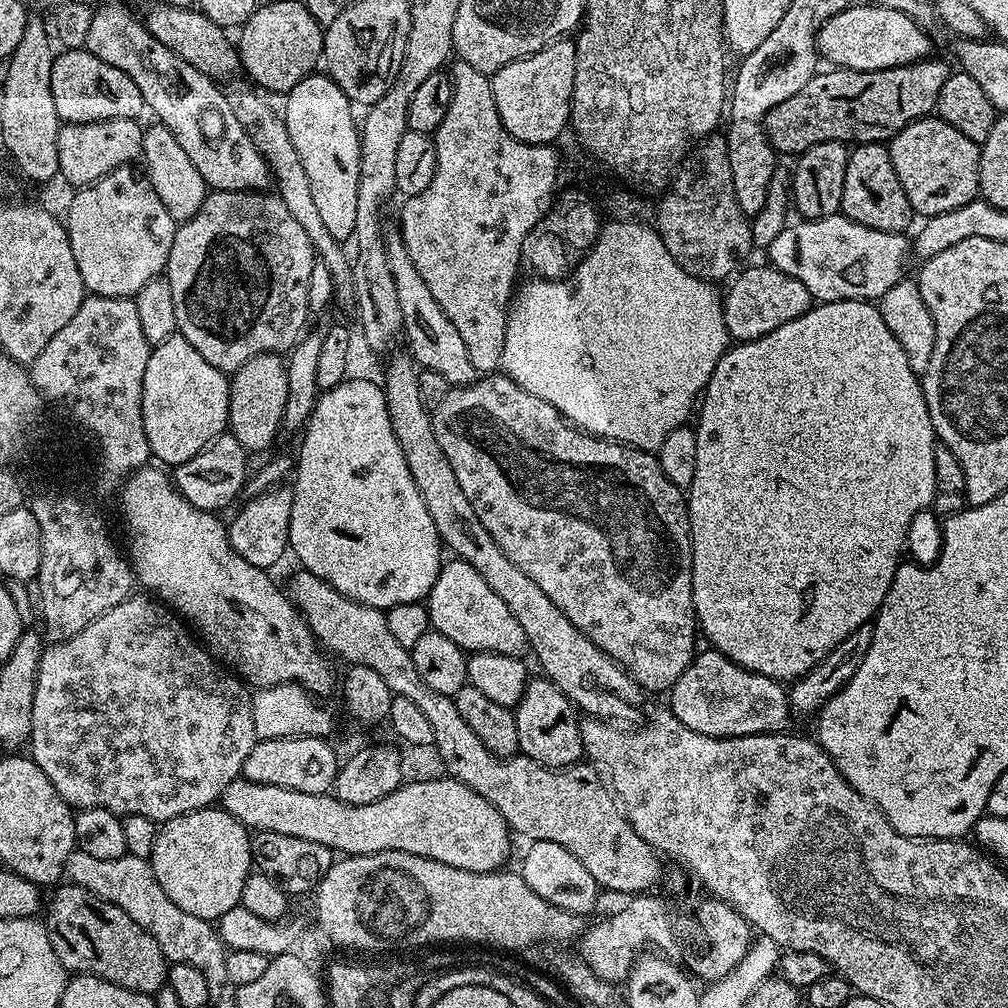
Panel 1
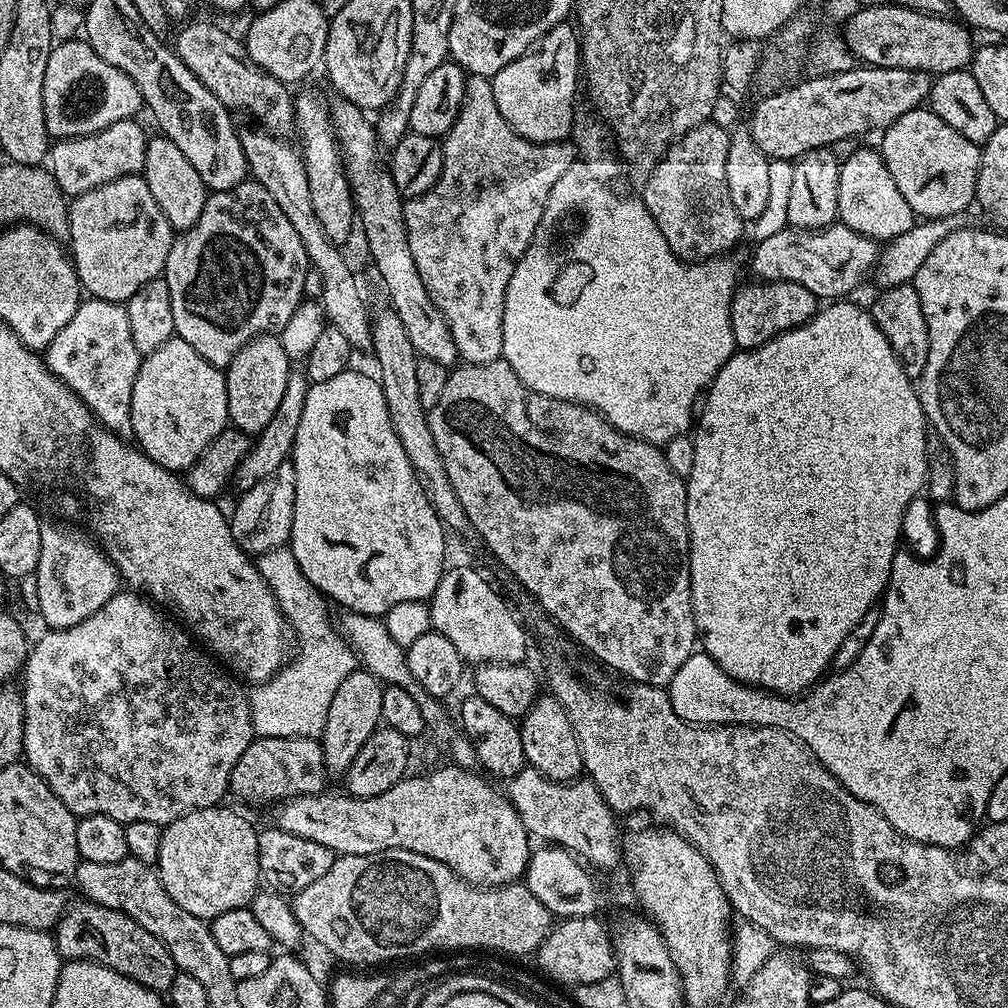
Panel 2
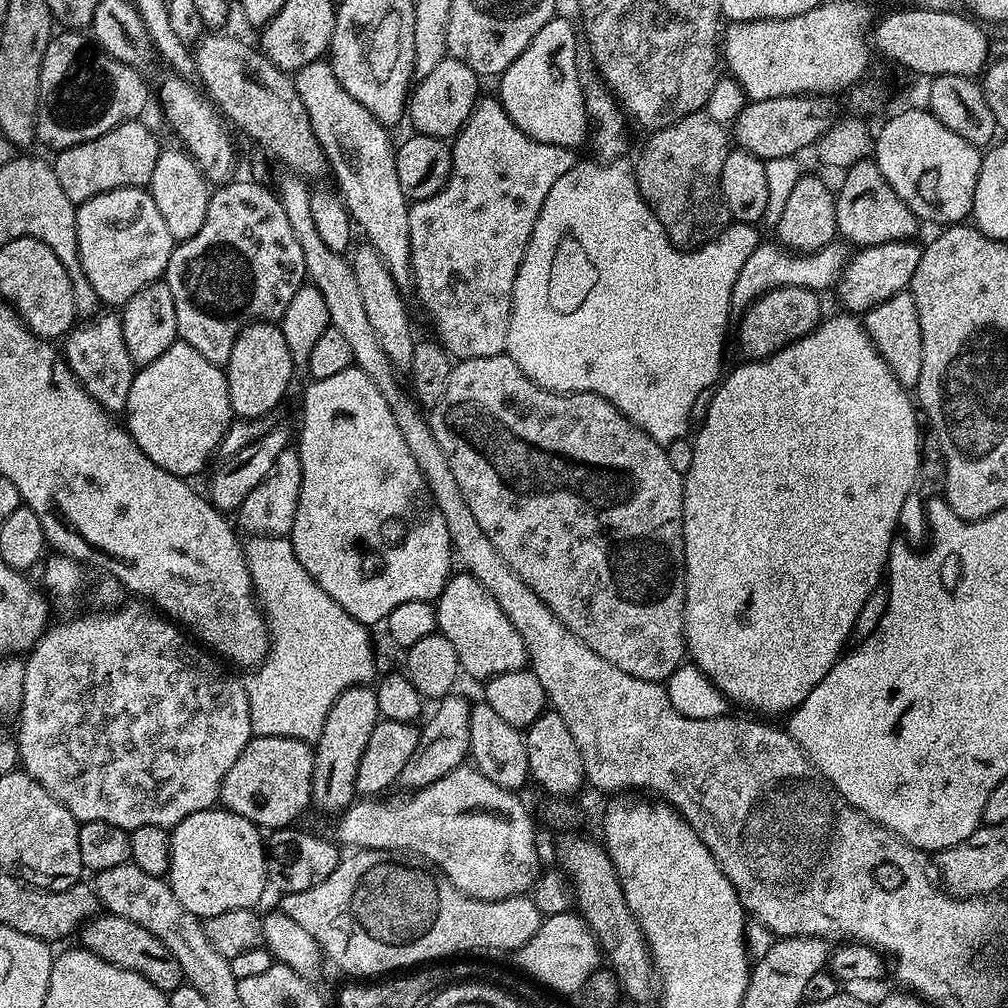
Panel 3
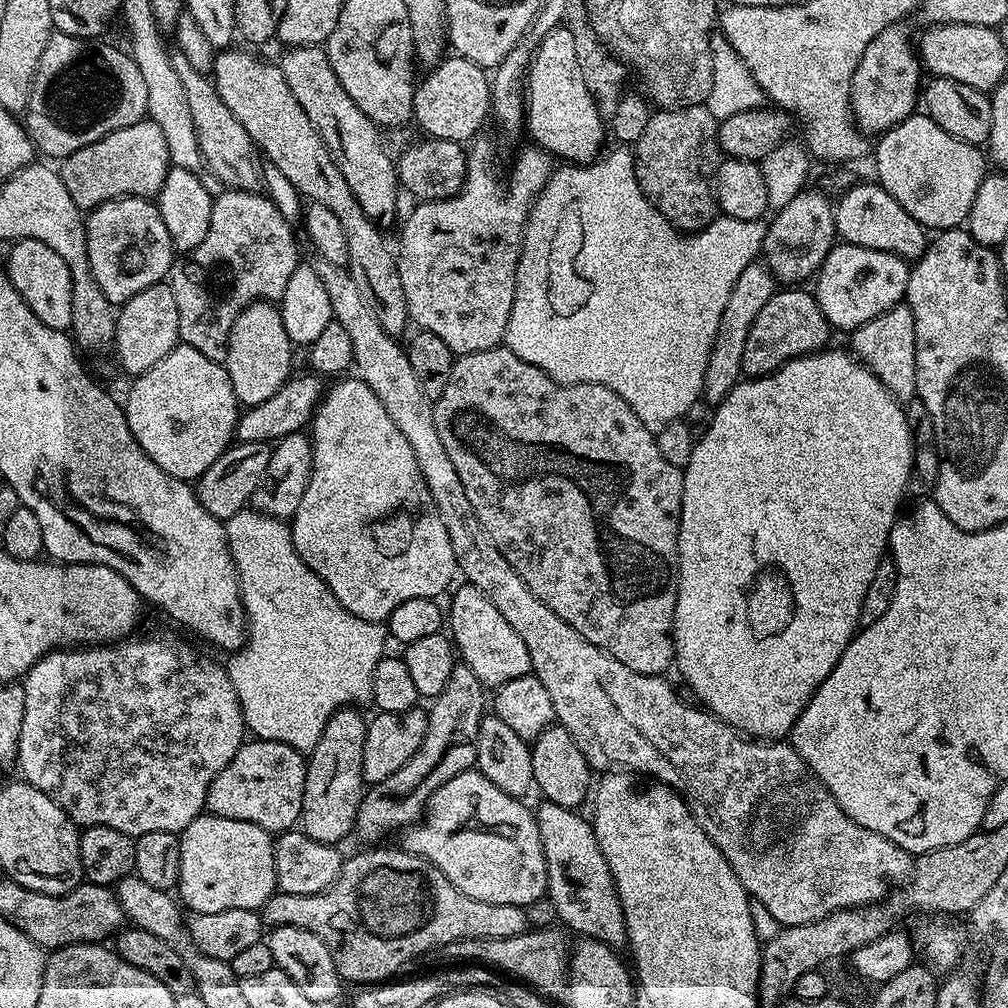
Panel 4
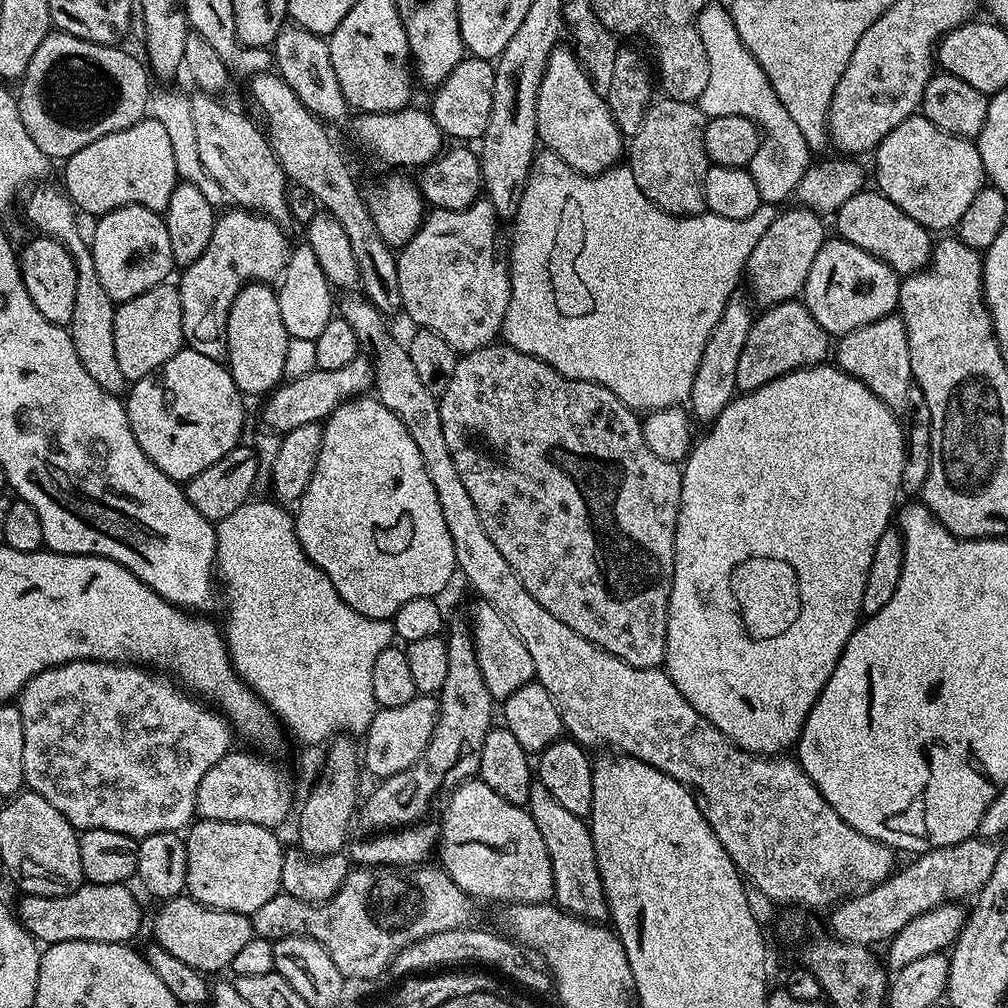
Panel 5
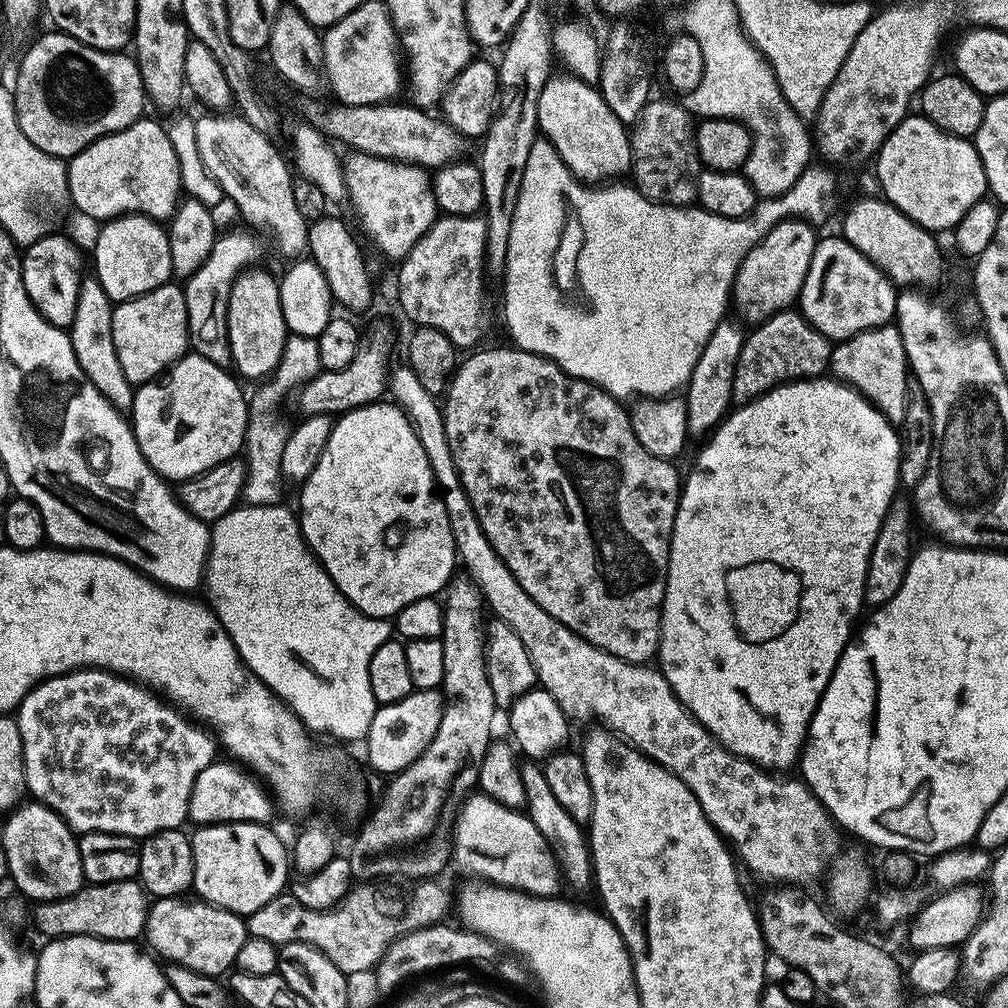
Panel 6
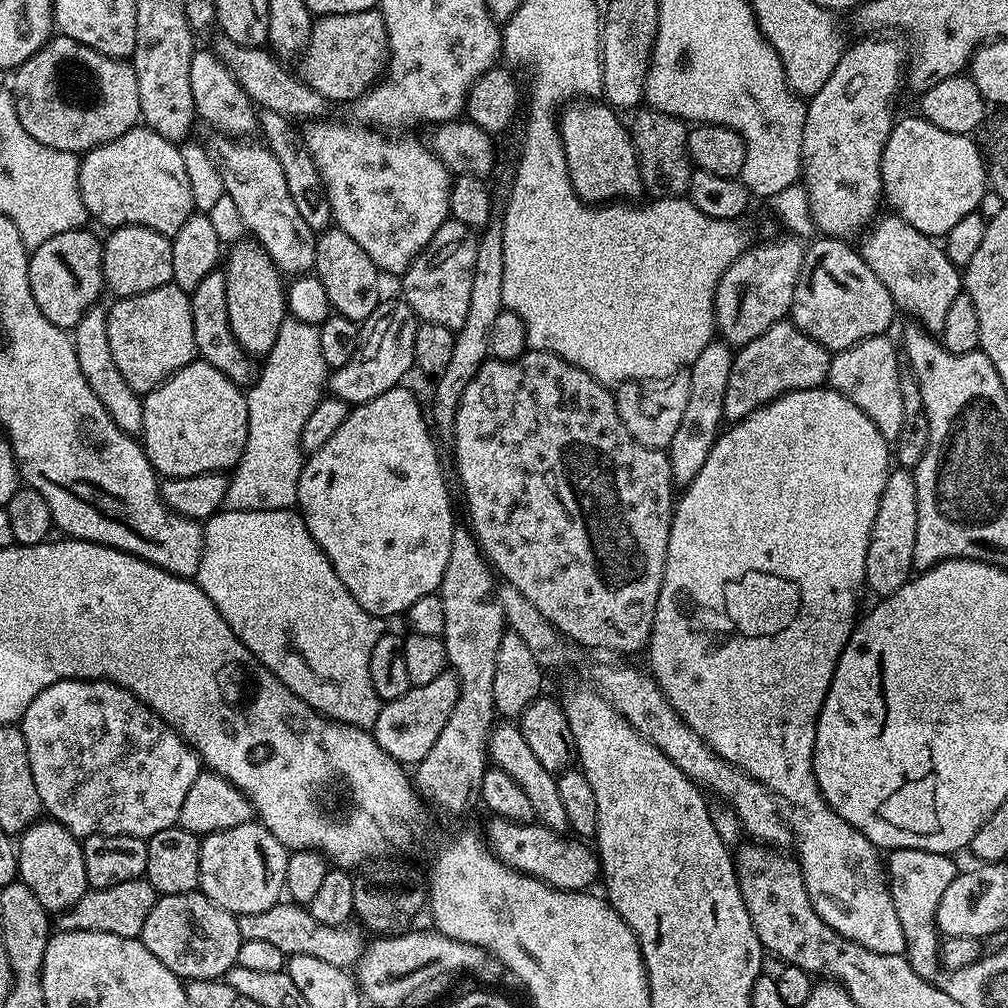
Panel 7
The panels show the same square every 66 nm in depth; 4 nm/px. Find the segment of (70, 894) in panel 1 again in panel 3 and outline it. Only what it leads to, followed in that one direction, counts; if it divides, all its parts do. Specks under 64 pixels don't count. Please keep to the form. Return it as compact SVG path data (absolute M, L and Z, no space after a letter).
M97 914L81 927L78 933L79 943L88 952L98 954L106 962L118 966L122 970L130 970L134 974L142 974L146 982L158 986L165 994L178 990L186 983L182 974L182 966L178 966L178 958L166 950L166 946L150 930L138 926L138 922L130 922L130 918Z

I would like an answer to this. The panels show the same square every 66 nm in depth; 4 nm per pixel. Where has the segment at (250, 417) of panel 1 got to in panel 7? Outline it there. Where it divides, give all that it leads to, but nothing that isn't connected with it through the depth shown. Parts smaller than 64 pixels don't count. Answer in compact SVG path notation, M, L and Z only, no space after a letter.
M247 239L238 241L226 252L226 263L222 268L226 314L230 330L245 352L253 358L263 358L274 346L278 330L286 318L286 284L259 240Z

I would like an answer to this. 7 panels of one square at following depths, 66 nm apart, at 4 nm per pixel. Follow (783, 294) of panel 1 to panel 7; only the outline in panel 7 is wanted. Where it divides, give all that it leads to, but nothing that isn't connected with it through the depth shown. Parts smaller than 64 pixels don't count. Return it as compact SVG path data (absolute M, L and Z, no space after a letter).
M778 322L770 326L766 334L758 334L754 342L743 345L732 357L730 382L726 382L725 421L744 420L785 392L821 387L827 381L832 358L833 353L798 330L795 324Z

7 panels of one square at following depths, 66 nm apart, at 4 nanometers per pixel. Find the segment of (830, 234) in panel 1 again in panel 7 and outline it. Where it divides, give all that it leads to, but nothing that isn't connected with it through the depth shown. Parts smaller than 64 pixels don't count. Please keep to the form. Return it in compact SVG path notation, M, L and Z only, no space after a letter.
M713 342L706 346L706 350L702 350L702 354L698 354L698 358L690 366L686 410L682 410L682 422L678 422L678 430L674 430L674 438L666 449L673 485L687 486L697 476L722 431L725 423L726 382L730 382L733 355L733 349L729 345Z

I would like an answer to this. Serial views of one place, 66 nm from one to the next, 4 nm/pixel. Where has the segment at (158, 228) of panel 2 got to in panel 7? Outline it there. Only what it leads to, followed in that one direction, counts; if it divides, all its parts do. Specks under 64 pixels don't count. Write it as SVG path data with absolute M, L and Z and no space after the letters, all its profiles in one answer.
M128 224L124 228L114 228L107 233L104 245L104 282L107 291L113 292L113 297L121 296L137 296L138 294L146 294L150 290L154 290L163 284L172 283L172 271L174 270L174 262L172 261L172 242L169 237L158 234L149 228L142 226L134 226Z

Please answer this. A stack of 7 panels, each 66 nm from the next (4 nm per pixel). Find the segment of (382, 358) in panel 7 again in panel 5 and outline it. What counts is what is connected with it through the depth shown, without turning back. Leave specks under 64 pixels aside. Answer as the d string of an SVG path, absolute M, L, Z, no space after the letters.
M361 354L354 358L354 362L342 366L339 370L316 368L310 374L302 374L293 380L285 379L263 401L265 404L260 416L268 427L265 429L272 434L283 434L290 430L298 430L298 426L323 422L328 419L330 413L338 410L338 406L342 406L347 400L363 397L367 393L364 391L367 388L369 391L373 387L375 378L376 371L372 369L371 359Z

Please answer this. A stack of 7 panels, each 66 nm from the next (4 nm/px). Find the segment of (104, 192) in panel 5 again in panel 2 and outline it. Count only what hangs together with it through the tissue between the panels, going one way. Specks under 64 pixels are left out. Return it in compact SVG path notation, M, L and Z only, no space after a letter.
M135 119L114 122L106 130L89 136L69 136L67 140L56 140L49 147L46 167L58 182L65 197L75 198L123 176L143 173L146 162L146 146L149 137Z

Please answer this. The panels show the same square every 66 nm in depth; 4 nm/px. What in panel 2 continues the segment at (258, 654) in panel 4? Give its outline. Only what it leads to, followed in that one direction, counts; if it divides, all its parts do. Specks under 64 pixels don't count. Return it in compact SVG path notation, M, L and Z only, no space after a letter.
M291 547L275 548L262 554L256 560L256 568L264 575L269 590L294 633L295 648L294 655L276 675L251 689L252 731L257 737L305 736L311 740L317 739L324 733L334 690L342 686L342 678L357 671L356 651L341 636L339 627L328 621L329 601L319 588L311 584L306 574L302 574Z

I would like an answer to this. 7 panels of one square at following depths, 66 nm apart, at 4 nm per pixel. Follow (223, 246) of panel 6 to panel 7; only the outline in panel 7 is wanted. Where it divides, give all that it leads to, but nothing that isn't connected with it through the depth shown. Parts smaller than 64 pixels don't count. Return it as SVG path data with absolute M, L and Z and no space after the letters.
M217 270L206 274L206 278L202 278L202 282L198 282L198 286L191 292L190 299L194 322L194 342L199 359L214 366L214 370L226 374L230 382L241 386L255 384L258 375L257 361L245 352L244 347L234 338L230 330L230 322L226 314L223 271Z

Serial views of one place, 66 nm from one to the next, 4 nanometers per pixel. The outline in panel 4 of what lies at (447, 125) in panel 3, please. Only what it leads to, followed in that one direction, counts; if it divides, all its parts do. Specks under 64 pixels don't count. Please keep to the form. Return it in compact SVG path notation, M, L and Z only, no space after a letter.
M455 54L441 60L429 72L432 73L424 81L416 84L416 97L412 107L415 123L420 123L421 128L426 131L424 133L434 140L471 141L479 133L476 131L483 126L484 119L486 121L489 119L492 110L492 86L489 73L474 62Z

